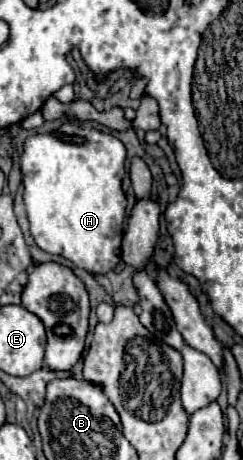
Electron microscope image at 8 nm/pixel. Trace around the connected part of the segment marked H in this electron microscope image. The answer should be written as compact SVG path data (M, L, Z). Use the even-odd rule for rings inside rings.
M65 121L55 131L29 135L23 141L19 167L21 167L21 183L25 189L23 201L25 201L27 217L31 223L31 235L35 243L43 251L61 255L93 275L111 271L119 263L123 221L125 221L125 209L127 209L127 199L121 189L121 181L125 177L125 145L111 133L103 133L93 127L83 127L71 121ZM59 133L69 137L83 137L85 143L81 145L65 143L57 137Z

